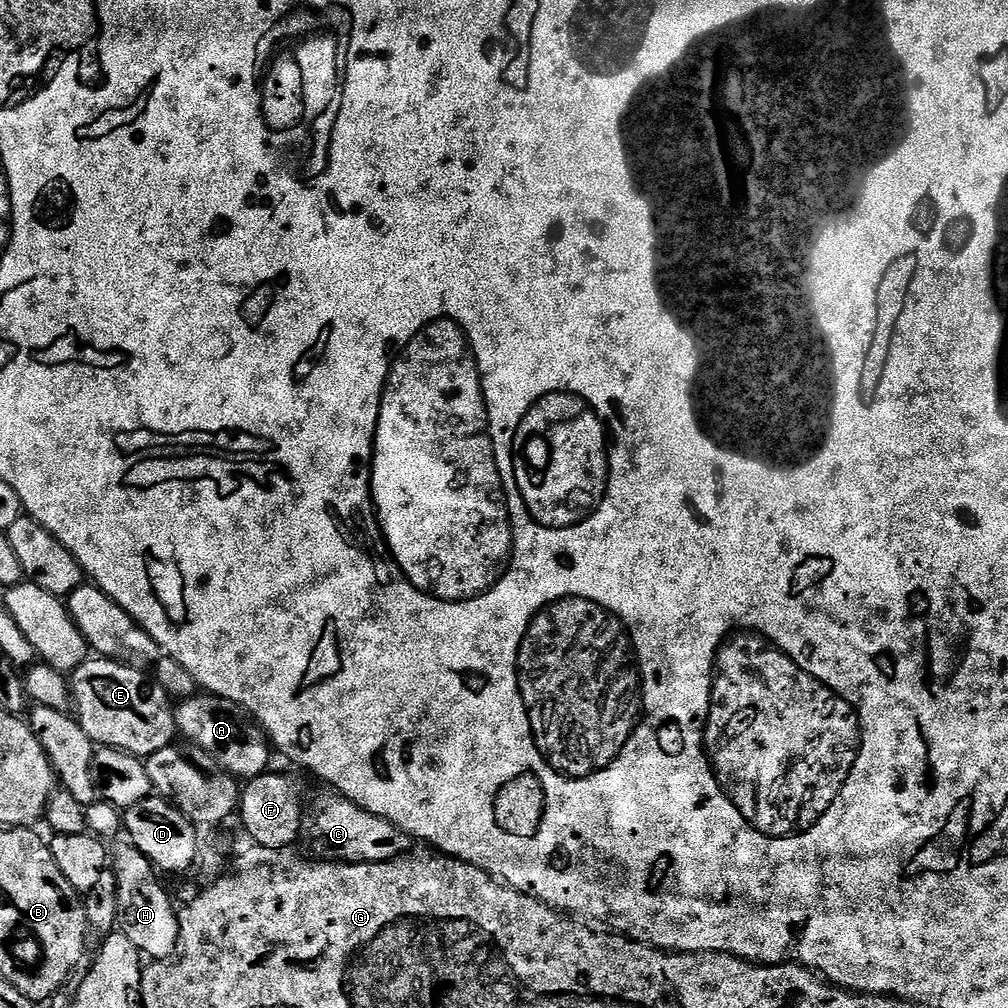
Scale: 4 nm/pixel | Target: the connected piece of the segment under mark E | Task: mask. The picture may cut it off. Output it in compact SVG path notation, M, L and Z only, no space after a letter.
M89 658L82 666L72 671L70 683L74 715L93 744L102 748L117 748L132 756L147 758L158 750L169 747L175 741L172 739L177 739L174 701L147 671L120 664L117 660Z

